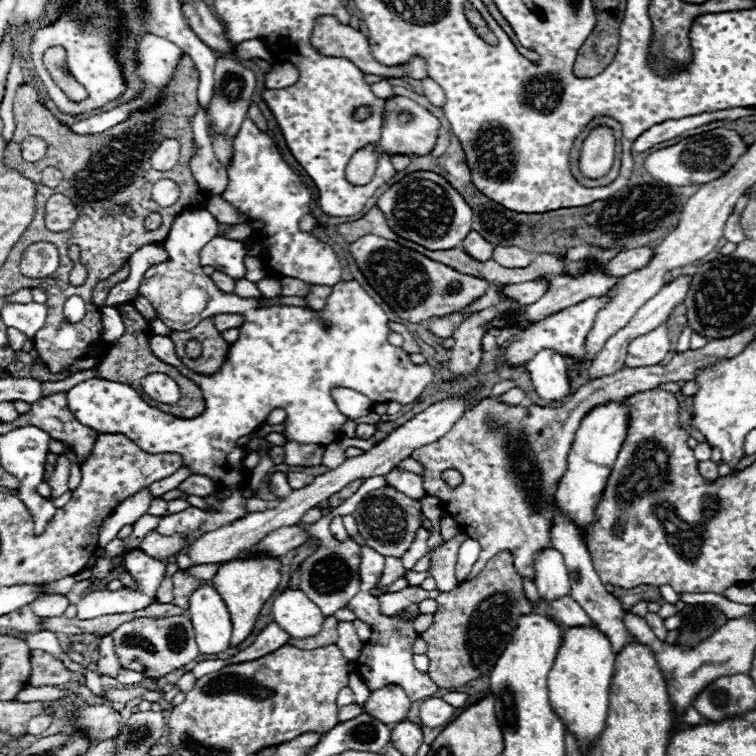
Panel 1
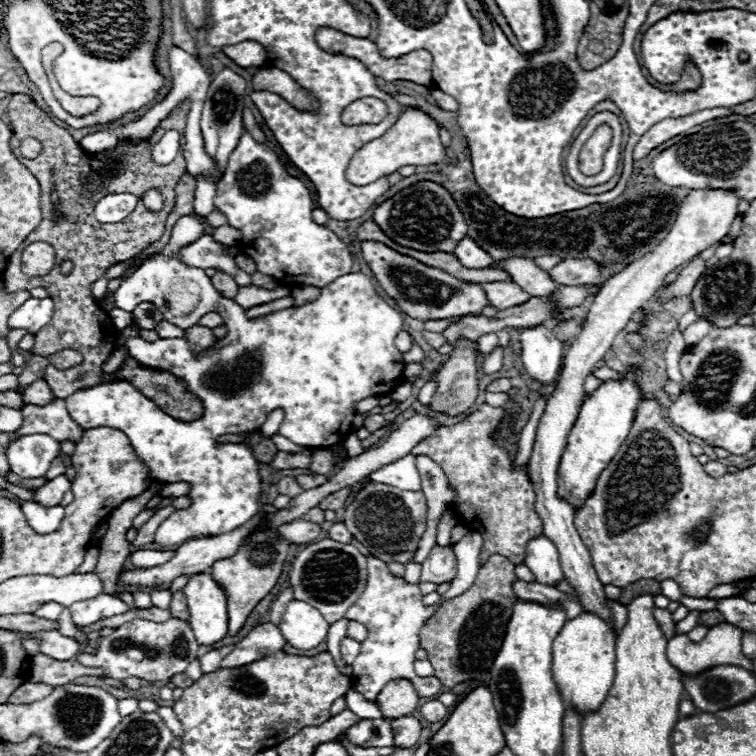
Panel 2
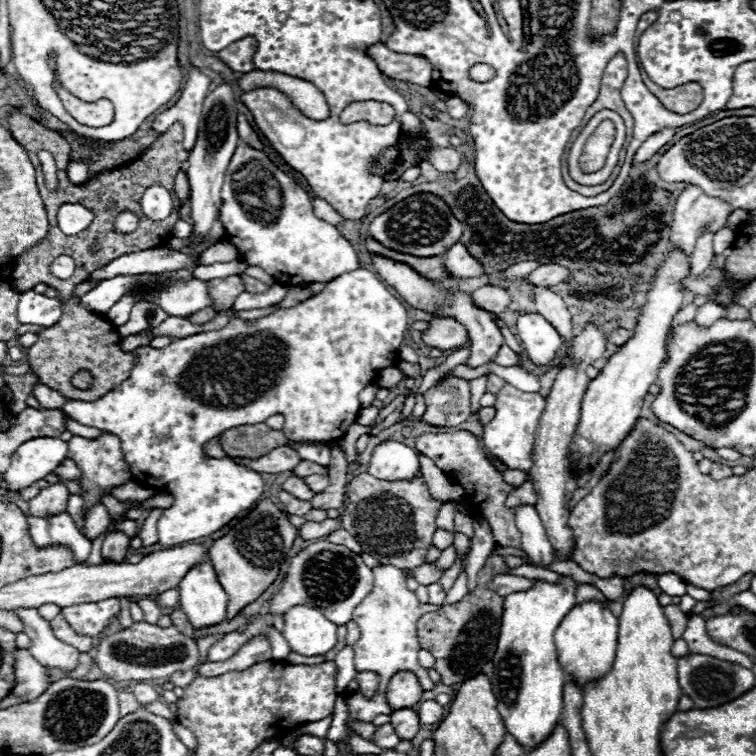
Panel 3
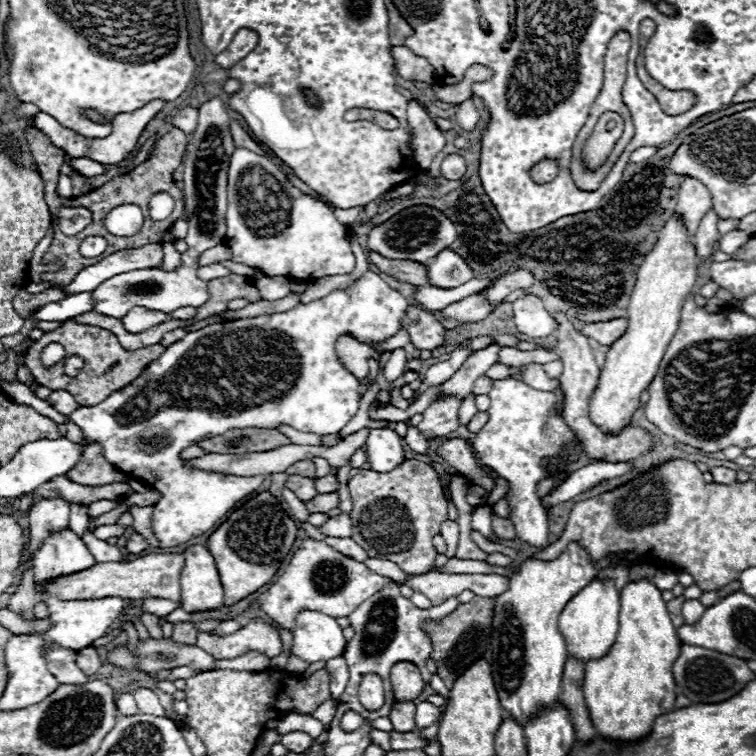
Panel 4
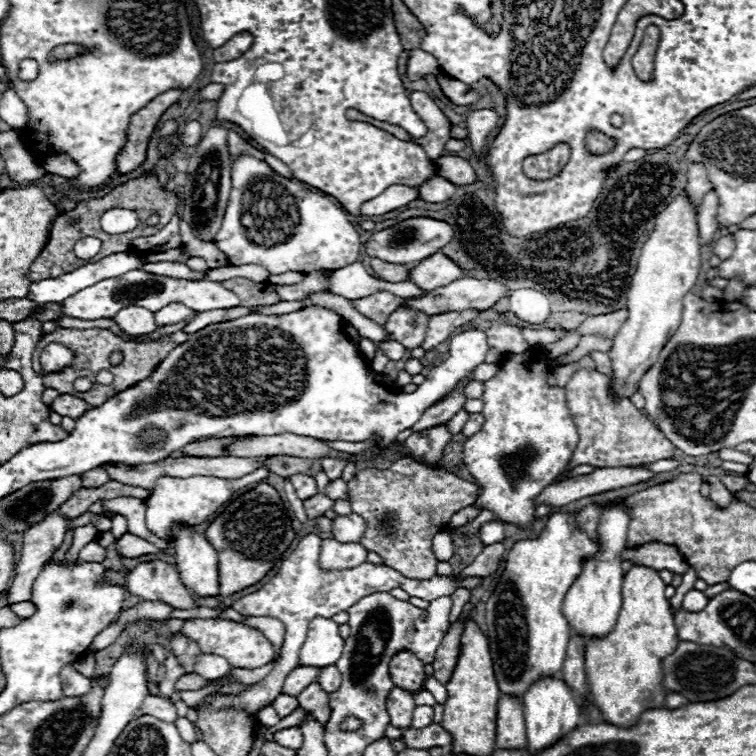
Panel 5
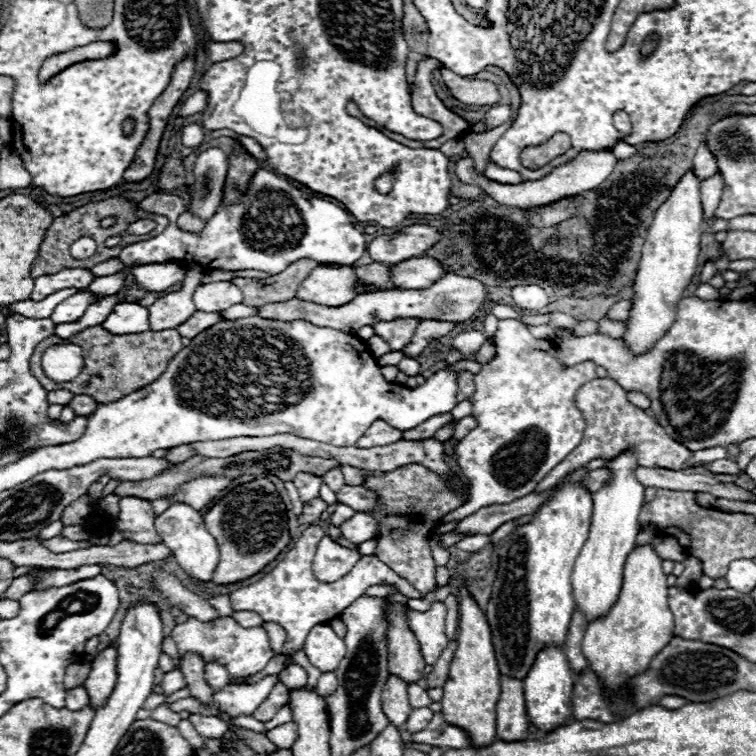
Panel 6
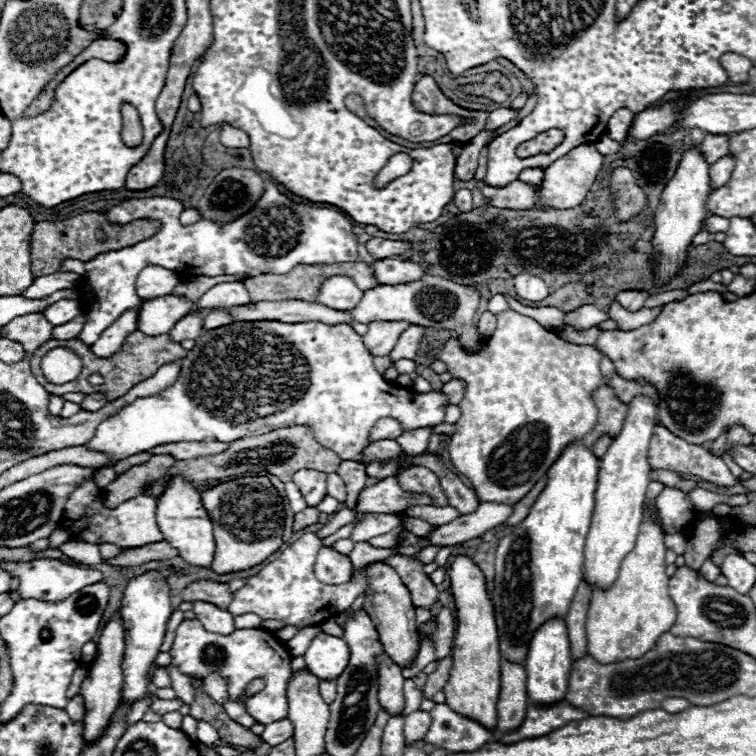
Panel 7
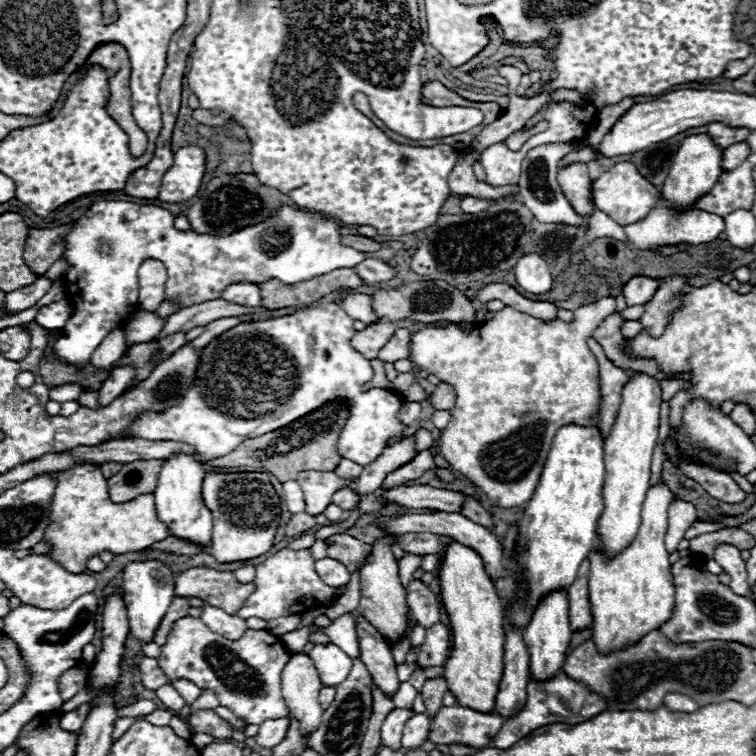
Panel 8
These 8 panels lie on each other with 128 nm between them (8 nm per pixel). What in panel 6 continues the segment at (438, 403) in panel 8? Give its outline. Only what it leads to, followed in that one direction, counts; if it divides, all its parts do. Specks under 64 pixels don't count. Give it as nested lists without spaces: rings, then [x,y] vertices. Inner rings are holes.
[[[460,372],[458,374],[458,394],[456,394],[456,400],[462,402],[462,400],[468,400],[474,392],[474,376],[470,372]]]

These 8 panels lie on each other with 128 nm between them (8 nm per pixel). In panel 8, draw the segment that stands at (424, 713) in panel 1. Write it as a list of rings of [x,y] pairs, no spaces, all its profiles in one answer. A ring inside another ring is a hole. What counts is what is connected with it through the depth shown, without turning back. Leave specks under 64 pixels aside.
[[[414,714],[402,732],[402,748],[404,750],[418,750],[430,732],[430,718],[426,714]]]

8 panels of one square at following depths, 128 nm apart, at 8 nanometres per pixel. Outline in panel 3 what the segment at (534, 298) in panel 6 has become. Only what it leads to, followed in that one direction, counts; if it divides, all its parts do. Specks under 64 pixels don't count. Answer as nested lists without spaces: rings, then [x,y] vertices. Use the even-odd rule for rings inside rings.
[[[538,312],[520,314],[516,320],[516,328],[524,352],[538,366],[548,364],[564,344],[556,328]]]

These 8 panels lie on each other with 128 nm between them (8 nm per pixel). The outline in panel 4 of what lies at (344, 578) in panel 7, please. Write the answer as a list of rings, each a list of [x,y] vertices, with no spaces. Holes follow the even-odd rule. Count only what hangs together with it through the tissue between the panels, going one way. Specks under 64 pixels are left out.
[[[324,538],[324,542],[328,546],[332,546],[336,552],[352,558],[352,560],[358,560],[358,562],[364,562],[368,558],[366,550],[362,546],[358,546],[352,538]]]

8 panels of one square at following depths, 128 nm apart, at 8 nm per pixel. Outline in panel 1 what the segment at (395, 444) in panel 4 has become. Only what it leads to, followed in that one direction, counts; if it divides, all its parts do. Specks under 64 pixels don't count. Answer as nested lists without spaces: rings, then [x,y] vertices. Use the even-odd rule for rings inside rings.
[[[394,468],[392,472],[384,474],[384,480],[388,482],[388,486],[404,492],[406,496],[414,498],[414,500],[420,500],[426,492],[424,492],[424,486],[422,486],[422,476],[418,474],[412,474],[408,470],[398,470]]]

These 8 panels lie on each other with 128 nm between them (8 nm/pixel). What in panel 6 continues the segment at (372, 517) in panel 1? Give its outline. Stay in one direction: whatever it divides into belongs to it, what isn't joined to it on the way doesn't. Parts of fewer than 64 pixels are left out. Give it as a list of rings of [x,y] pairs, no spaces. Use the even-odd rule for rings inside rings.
[[[408,464],[402,468],[396,468],[392,472],[386,472],[380,478],[368,478],[364,482],[366,488],[376,488],[380,494],[380,508],[374,512],[374,516],[380,522],[378,528],[378,546],[376,556],[388,564],[400,578],[408,580],[418,592],[430,594],[436,590],[436,564],[430,554],[430,546],[426,542],[428,534],[438,526],[440,518],[448,514],[450,510],[464,504],[460,496],[456,496],[444,480],[418,464]]]

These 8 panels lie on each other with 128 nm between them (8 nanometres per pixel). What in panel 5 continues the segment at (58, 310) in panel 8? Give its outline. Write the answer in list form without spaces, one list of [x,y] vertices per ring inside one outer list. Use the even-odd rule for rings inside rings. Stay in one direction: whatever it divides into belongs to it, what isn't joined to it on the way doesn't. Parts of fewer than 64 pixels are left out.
[[[132,270],[124,276],[102,280],[100,284],[94,284],[92,288],[84,288],[82,292],[76,292],[68,300],[60,304],[60,316],[72,316],[82,320],[96,320],[96,318],[112,318],[120,308],[126,306],[142,306],[150,312],[160,310],[162,306],[170,302],[184,302],[194,312],[206,312],[216,308],[234,308],[238,306],[238,296],[234,292],[224,288],[220,282],[206,282],[206,280],[164,280],[156,278],[148,272]]]

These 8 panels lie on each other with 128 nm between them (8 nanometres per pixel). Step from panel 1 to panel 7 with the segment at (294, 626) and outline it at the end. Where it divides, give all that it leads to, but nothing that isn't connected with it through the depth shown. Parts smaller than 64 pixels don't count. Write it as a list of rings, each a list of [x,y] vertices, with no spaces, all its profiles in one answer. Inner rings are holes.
[[[320,632],[306,654],[306,668],[320,680],[336,680],[350,662],[348,644],[342,638]]]

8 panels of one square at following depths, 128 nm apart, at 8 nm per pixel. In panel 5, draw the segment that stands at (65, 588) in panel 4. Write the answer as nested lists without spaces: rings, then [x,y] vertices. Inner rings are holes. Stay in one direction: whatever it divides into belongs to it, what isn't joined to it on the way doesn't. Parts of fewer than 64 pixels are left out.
[[[160,560],[144,562],[124,576],[106,572],[106,580],[128,588],[134,596],[140,596],[144,600],[158,600],[178,610],[190,610],[196,606],[196,598],[182,584],[174,564],[166,564]]]

